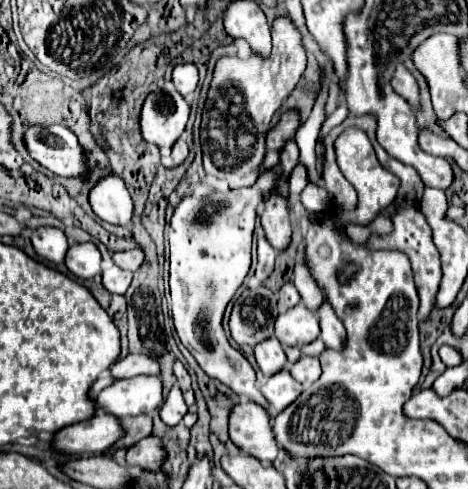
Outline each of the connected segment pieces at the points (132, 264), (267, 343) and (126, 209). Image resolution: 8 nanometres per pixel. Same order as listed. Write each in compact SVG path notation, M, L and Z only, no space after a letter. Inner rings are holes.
M140 248L128 250L128 252L114 252L114 254L112 254L112 260L114 260L116 266L122 266L124 270L134 272L134 270L138 270L138 266L140 266L142 260L144 260L144 252L142 252Z
M274 336L260 342L260 344L256 344L254 354L256 354L256 362L258 362L262 374L268 376L268 378L274 376L276 372L284 370L286 364L288 364L284 350L282 350L278 338L274 338Z
M106 174L94 184L90 190L90 206L100 220L120 226L130 224L134 208L128 188L114 174Z

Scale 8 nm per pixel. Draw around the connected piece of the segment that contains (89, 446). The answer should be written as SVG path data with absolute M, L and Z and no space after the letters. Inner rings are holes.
M100 410L92 420L72 424L54 434L54 448L62 454L104 454L116 440L120 440L120 420L110 412Z

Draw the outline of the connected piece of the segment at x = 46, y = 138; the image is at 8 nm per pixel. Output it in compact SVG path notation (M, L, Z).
M30 126L24 132L30 156L56 176L80 176L86 168L84 152L76 136L66 126Z

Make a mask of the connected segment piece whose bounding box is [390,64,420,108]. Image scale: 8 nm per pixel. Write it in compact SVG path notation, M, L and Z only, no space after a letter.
M402 64L396 66L390 84L392 84L394 92L400 94L402 98L406 98L412 108L418 108L418 104L420 104L420 100L418 100L418 84L416 84L414 76Z

